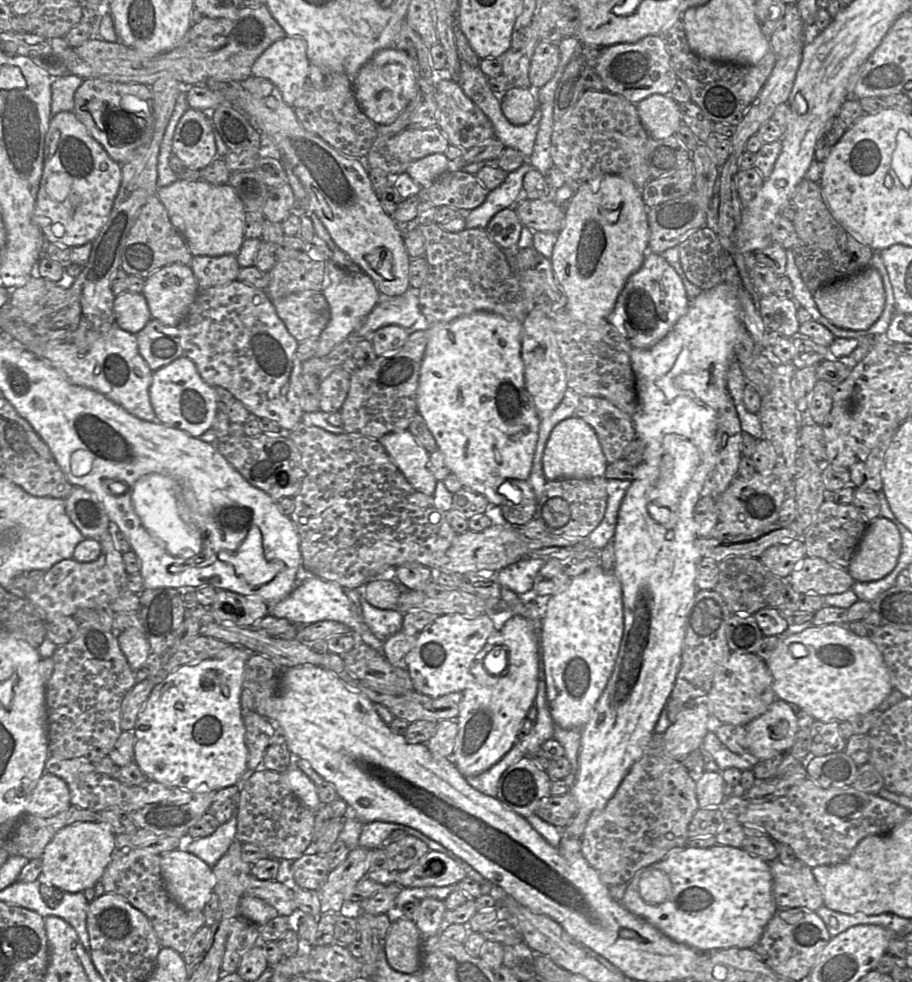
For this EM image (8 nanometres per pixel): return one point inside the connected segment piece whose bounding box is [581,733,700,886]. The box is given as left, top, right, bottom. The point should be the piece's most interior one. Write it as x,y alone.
648,816

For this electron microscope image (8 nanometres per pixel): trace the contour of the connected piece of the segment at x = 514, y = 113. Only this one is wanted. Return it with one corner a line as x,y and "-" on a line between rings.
510,87
504,95
499,96
503,114
517,126
527,124
539,105
528,88

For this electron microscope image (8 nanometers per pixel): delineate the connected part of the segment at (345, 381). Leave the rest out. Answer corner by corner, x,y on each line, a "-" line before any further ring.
340,367
319,384
320,411
333,413
342,408
350,389
350,377
351,375

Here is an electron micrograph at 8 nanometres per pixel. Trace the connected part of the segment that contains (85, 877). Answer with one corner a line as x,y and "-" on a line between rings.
80,822
68,825
60,829
45,847
39,881
65,892
83,892
101,880
115,850
115,834
110,824

